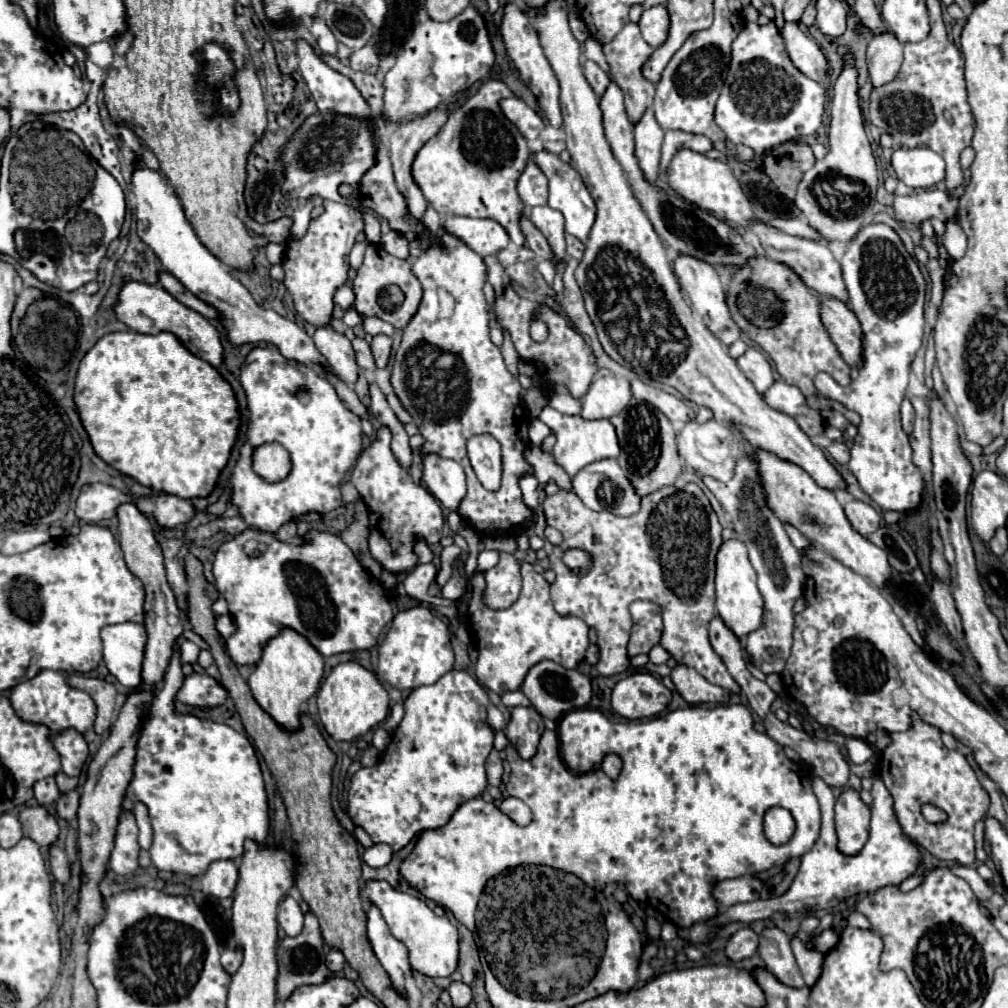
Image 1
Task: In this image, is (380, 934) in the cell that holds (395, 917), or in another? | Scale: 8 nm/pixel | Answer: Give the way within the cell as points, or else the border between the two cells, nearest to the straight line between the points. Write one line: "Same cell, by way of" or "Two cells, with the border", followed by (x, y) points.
Two cells, with the border (371, 904), (376, 905), (380, 909), (390, 928), (390, 933), (408, 949), (410, 967), (413, 970)

